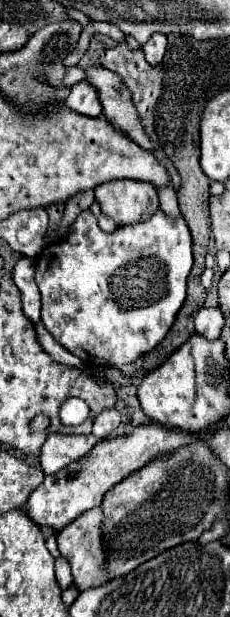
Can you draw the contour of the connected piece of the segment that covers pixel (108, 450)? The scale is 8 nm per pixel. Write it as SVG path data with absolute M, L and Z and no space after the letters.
M156 423L140 425L128 437L104 439L88 455L84 455L84 459L70 463L68 467L64 467L64 471L58 471L56 475L48 475L42 481L42 485L38 485L38 489L22 505L22 511L38 527L42 527L42 529L50 527L52 531L60 531L64 525L72 523L84 511L98 507L108 489L112 489L116 483L120 483L124 477L128 477L136 469L144 467L144 463L152 461L158 455L170 453L182 445L188 445L188 443L194 443L200 439L206 439L206 435L202 435L202 437L190 435L190 433L168 429L168 427L162 427Z

